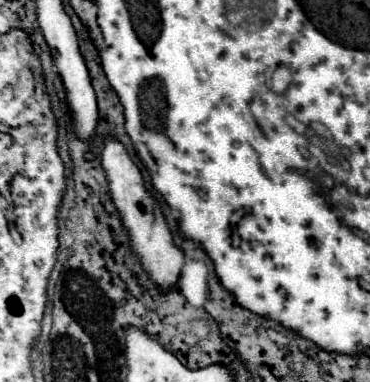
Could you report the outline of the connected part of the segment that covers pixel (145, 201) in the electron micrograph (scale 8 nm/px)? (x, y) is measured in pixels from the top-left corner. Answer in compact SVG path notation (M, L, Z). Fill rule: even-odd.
M107 135L103 141L101 163L103 163L103 169L107 173L113 203L115 203L115 207L123 219L125 229L129 231L133 251L141 257L143 267L147 267L147 273L151 275L151 279L155 279L155 283L159 283L159 287L171 287L171 283L177 283L179 271L181 271L183 261L185 261L185 253L181 247L175 245L173 233L165 221L165 215L159 207L159 203L149 195L149 191L145 187L141 169L129 157L125 145L113 135Z

